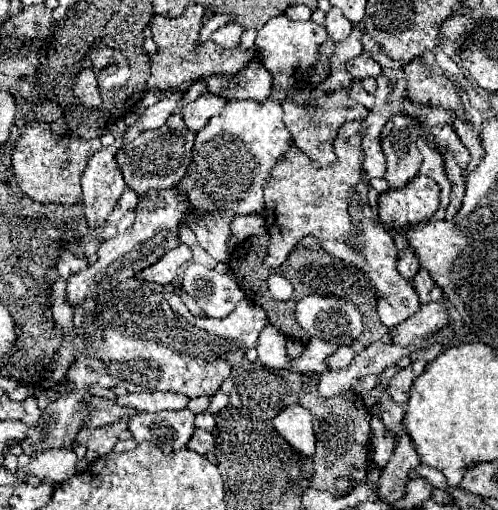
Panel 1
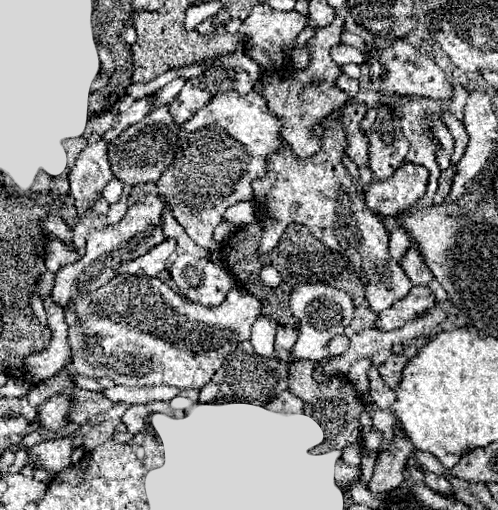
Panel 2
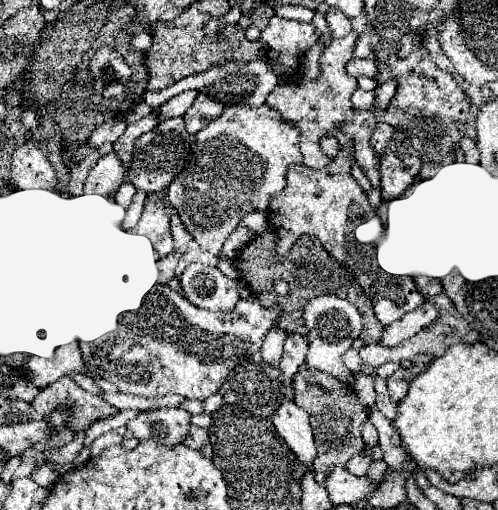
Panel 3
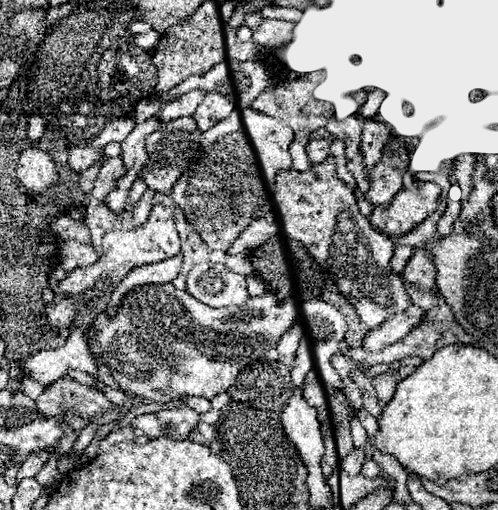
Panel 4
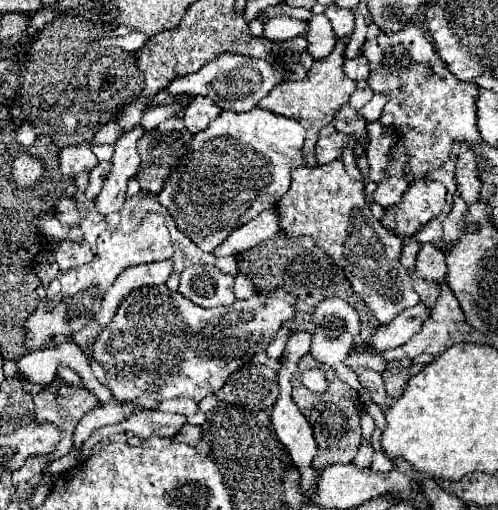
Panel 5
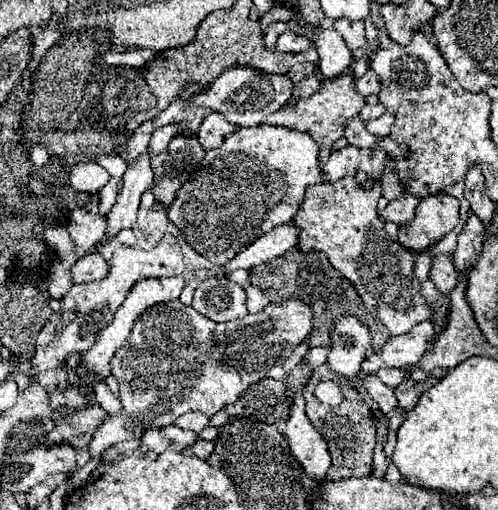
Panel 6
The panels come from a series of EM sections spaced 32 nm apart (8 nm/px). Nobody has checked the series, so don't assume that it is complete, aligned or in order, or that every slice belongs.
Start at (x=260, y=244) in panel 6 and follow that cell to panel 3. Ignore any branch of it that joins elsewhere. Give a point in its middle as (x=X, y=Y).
(x=236, y=242)

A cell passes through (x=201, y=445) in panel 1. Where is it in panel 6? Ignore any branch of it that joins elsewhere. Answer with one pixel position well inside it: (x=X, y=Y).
(x=203, y=450)

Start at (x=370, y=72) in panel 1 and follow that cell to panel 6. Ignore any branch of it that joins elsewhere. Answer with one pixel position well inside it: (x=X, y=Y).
(x=369, y=84)

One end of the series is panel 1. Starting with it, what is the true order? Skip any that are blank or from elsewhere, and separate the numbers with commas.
1, 2, 3, 4, 5, 6

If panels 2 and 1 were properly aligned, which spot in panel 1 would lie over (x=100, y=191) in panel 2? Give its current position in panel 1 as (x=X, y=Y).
(x=112, y=198)

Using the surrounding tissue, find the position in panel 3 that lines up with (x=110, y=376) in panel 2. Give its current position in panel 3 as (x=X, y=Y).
(x=118, y=383)

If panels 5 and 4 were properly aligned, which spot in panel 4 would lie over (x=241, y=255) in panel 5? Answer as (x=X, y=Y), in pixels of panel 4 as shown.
(x=254, y=252)

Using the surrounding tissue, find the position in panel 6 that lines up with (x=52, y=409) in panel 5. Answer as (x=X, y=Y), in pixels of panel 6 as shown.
(x=66, y=425)

